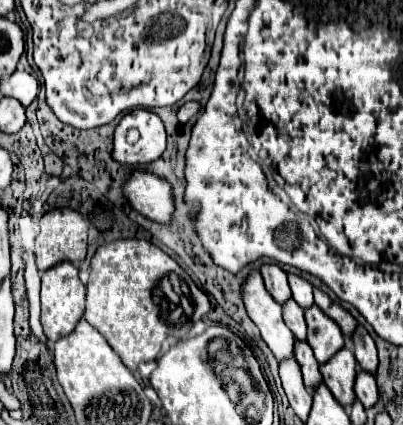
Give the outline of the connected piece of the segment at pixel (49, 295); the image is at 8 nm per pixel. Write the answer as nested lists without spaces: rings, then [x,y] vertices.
[[[56,264],[54,268],[46,270],[42,276],[42,292],[40,292],[40,300],[42,300],[42,326],[44,332],[50,340],[50,344],[54,344],[58,338],[68,336],[78,320],[84,314],[84,298],[86,298],[86,290],[84,284],[78,278],[78,268],[74,264]]]

